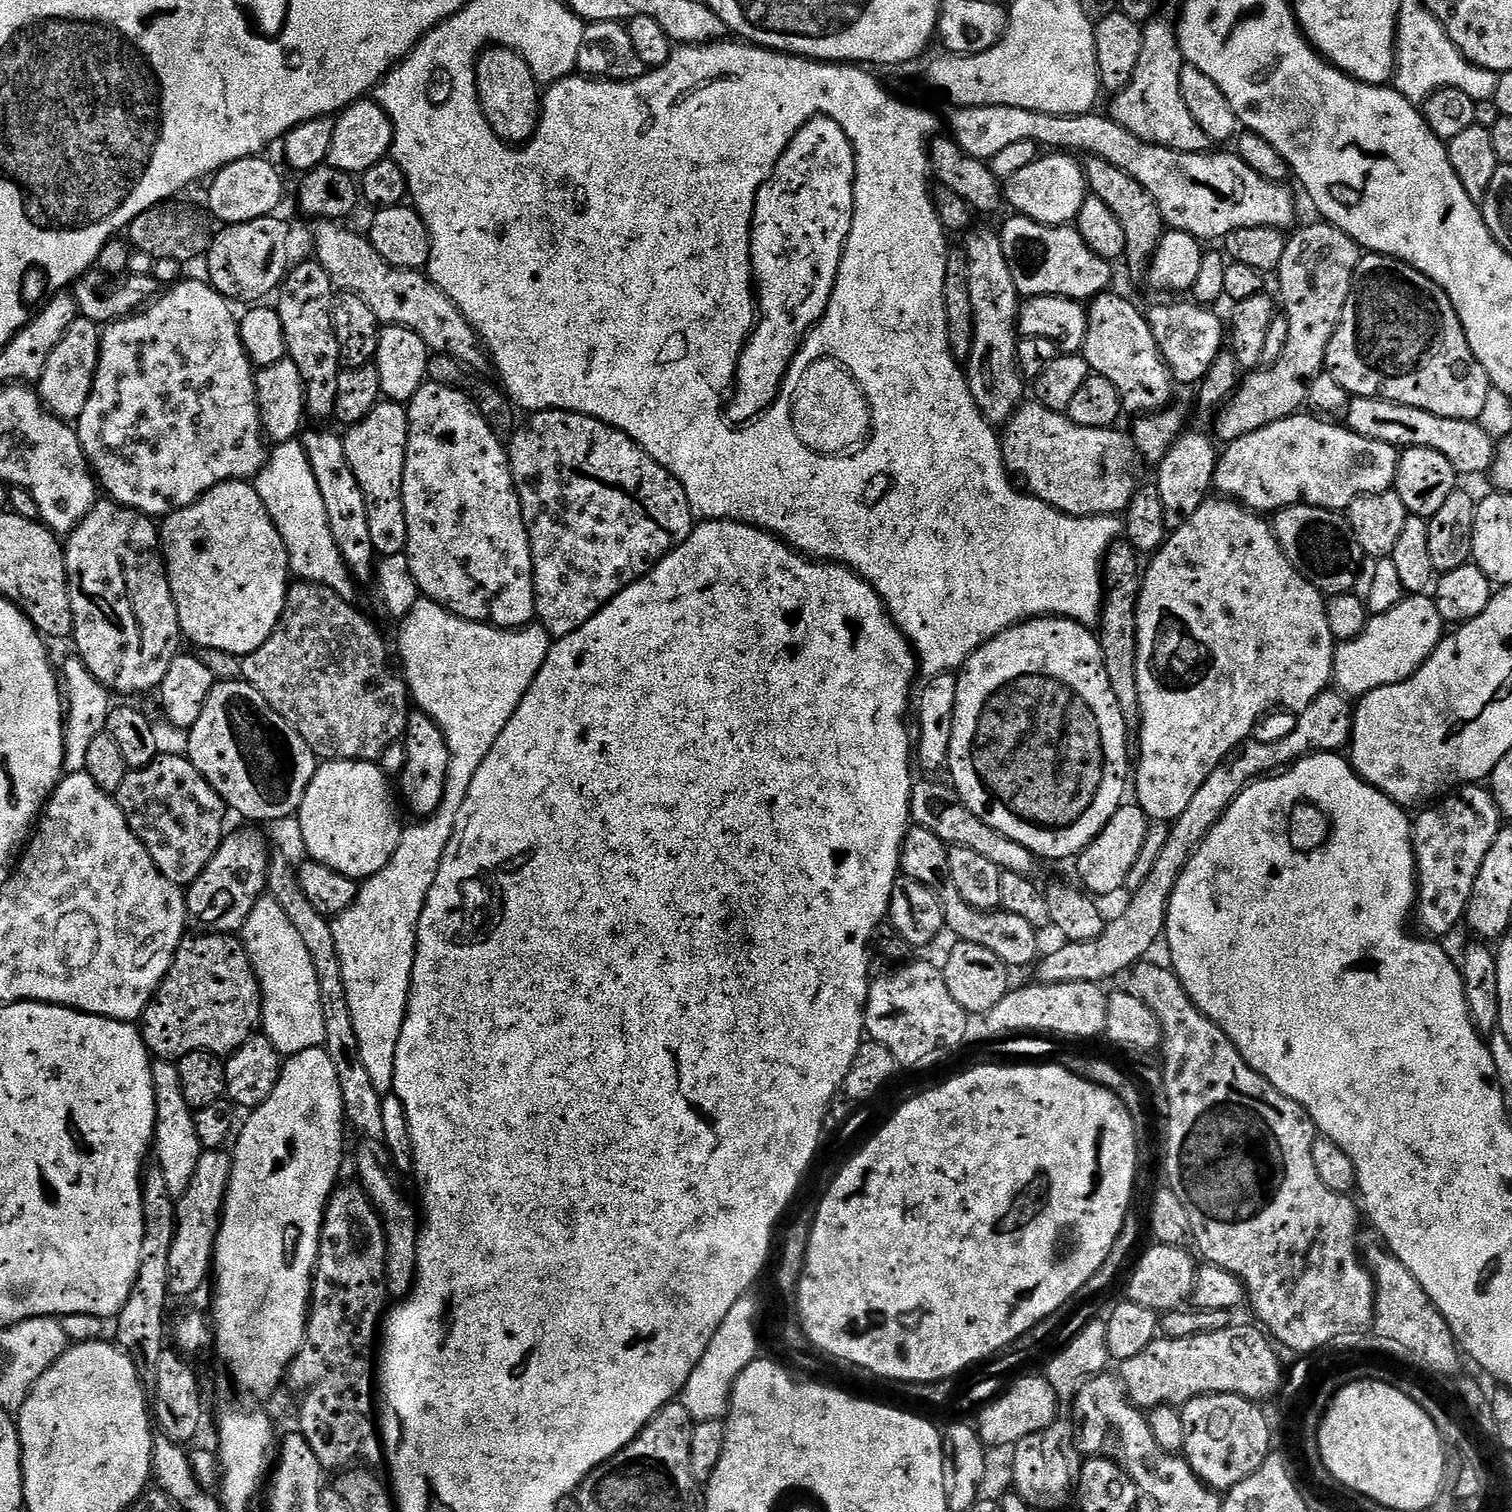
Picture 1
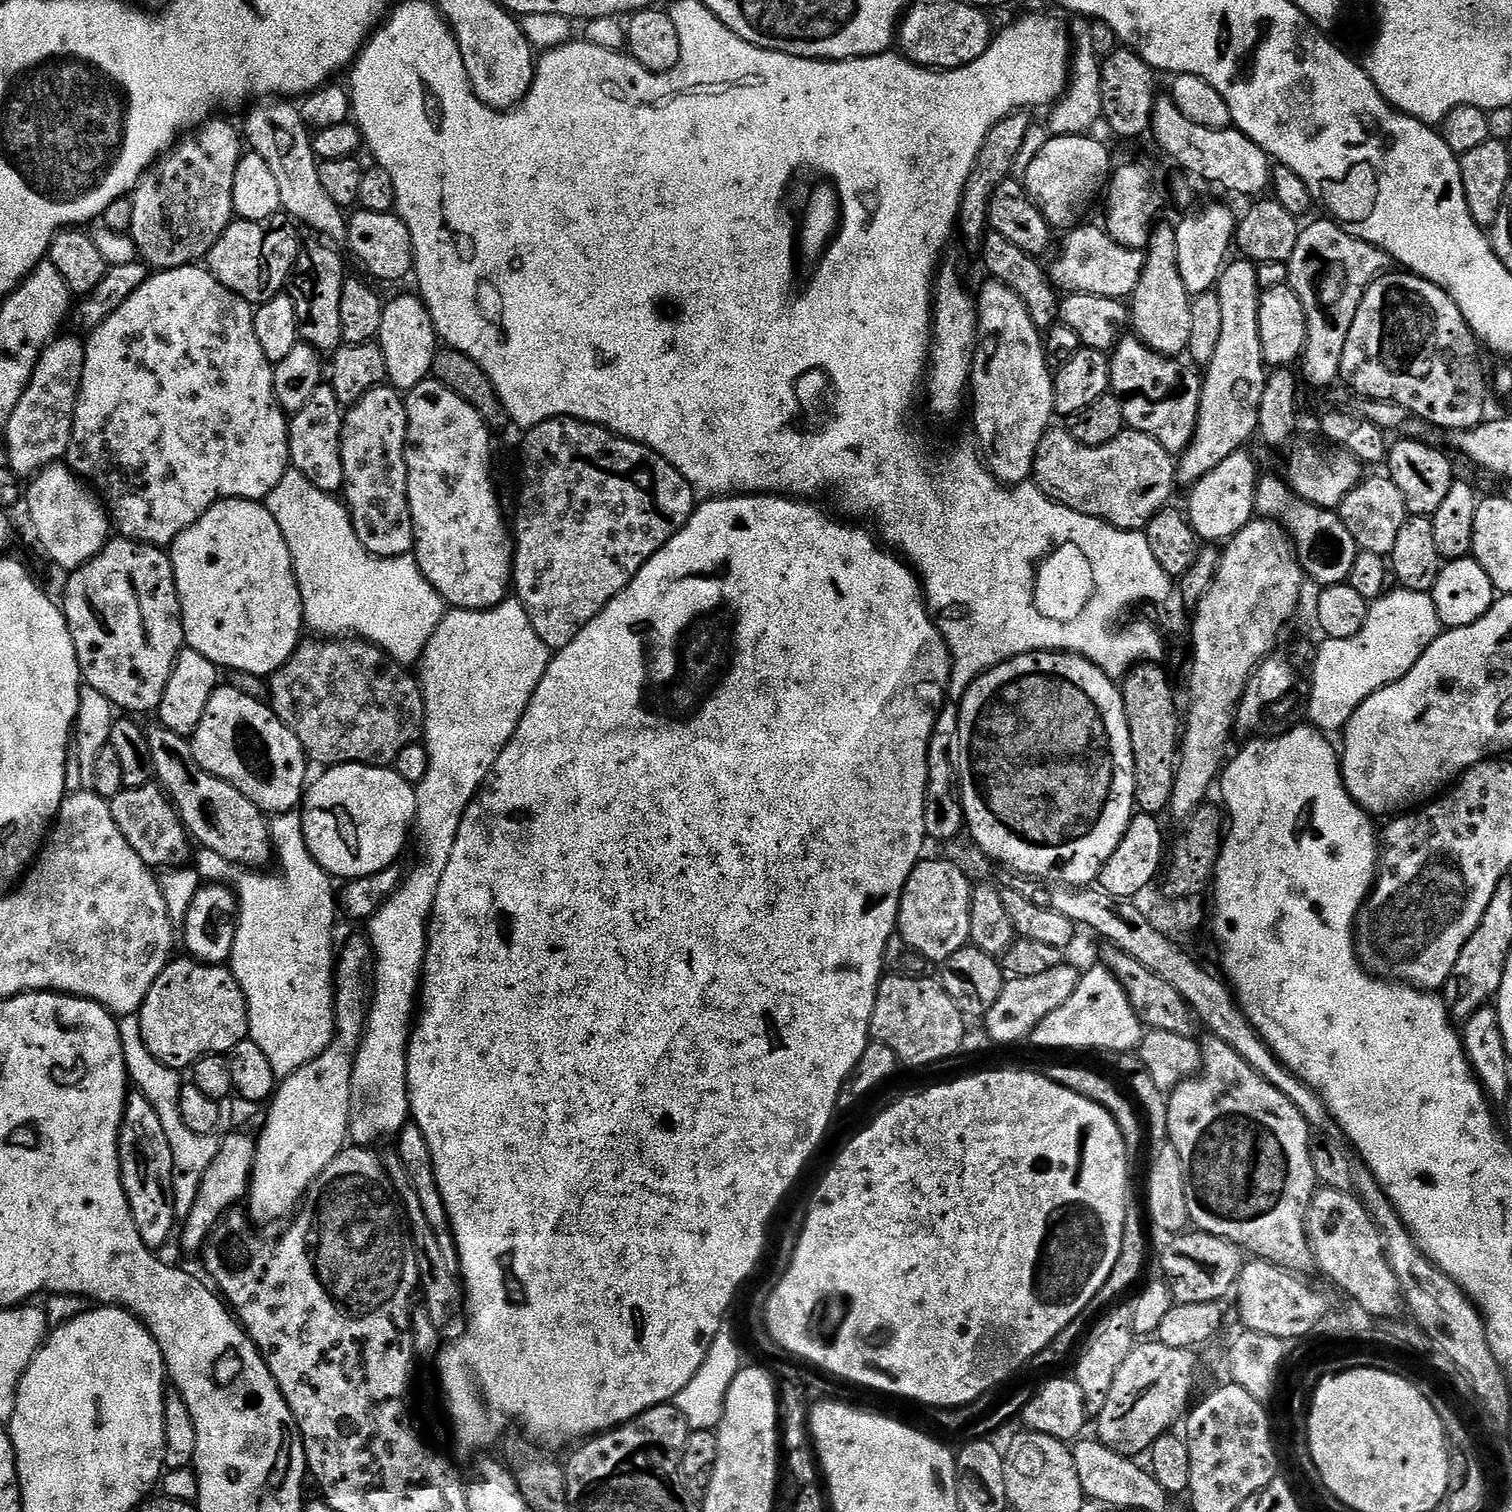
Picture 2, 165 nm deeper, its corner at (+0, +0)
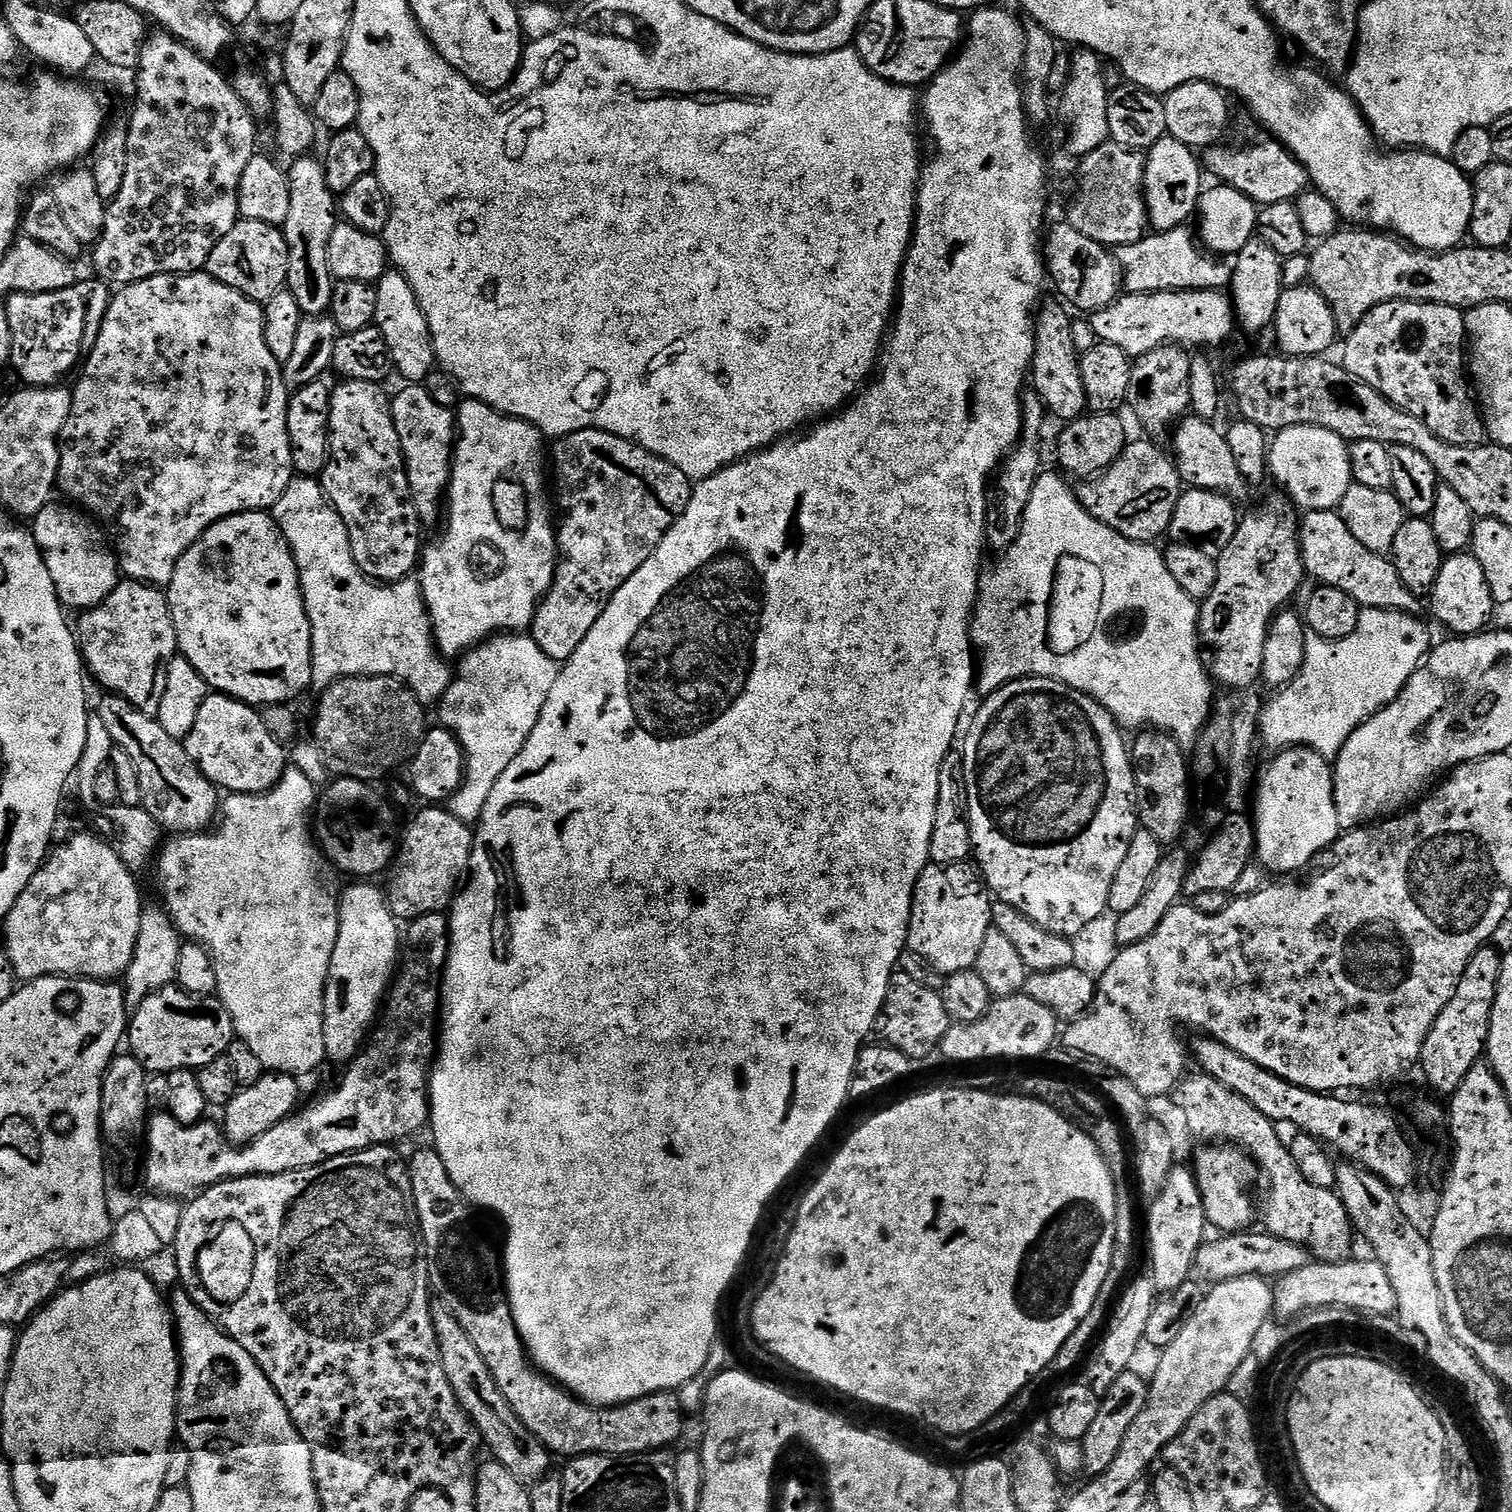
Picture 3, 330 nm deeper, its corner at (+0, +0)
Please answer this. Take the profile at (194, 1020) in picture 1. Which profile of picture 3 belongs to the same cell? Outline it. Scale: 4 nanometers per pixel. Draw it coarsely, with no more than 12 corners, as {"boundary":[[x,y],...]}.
{"boundary":[[179,986],[131,1013],[149,1073],[205,1068],[236,1031],[219,995]]}

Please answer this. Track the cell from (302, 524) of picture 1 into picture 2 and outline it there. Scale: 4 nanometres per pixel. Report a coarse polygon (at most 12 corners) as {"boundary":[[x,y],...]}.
{"boundary":[[295,470],[266,506],[307,631],[415,665],[446,611]]}

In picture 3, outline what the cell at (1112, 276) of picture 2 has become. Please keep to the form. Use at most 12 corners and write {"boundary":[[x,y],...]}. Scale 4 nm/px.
{"boundary":[[1191,227],[1121,244],[1128,292],[1224,290],[1232,264]]}

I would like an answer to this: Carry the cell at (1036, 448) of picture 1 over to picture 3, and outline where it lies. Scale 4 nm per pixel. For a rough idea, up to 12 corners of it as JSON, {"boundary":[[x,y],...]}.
{"boundary":[[1133,439],[1078,488],[1098,522],[1143,544],[1167,533],[1182,481]]}

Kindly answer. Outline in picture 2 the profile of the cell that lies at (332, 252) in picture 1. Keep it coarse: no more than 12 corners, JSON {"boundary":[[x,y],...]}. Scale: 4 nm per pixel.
{"boundary":[[253,103],[242,136],[274,182],[280,207],[324,236],[345,213],[322,190],[299,107]]}

